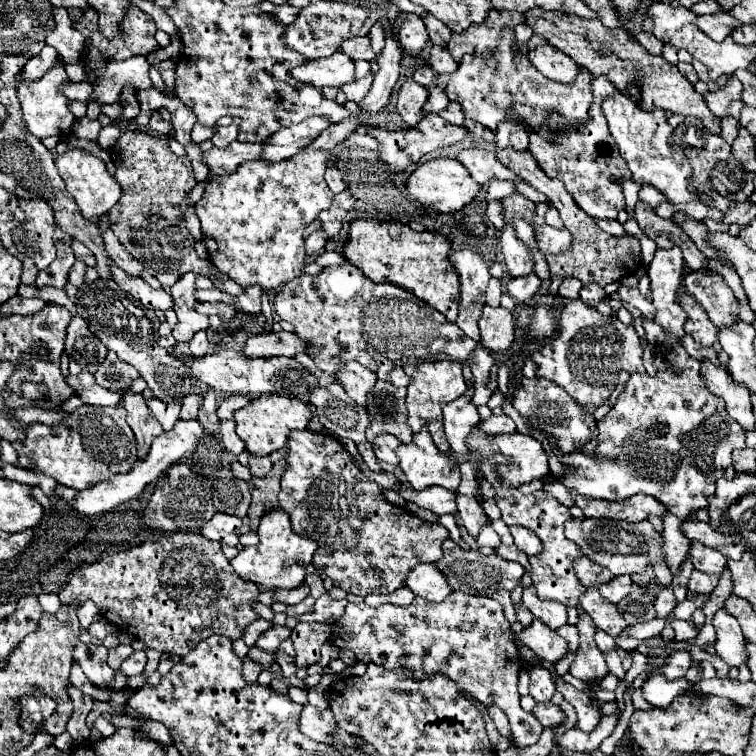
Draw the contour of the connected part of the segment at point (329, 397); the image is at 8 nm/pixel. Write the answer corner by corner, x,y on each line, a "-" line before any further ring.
338,383
314,387
310,391
310,403
316,407
324,429
354,443
366,441
368,413
364,407
356,405

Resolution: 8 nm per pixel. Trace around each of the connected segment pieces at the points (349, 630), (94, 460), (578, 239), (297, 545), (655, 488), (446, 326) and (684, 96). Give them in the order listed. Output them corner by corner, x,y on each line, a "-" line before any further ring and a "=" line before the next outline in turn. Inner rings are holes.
450,593
442,603
430,603
422,597
416,597
410,607
368,607
366,603
348,603
344,615
334,623
334,643
340,649
350,649
352,653
356,653
356,657
365,664
376,663
392,671
406,667
414,673
416,681
444,673
470,697
486,705
496,703
508,715
516,747
534,745
542,733
542,725
532,717
532,713
526,713
520,707
520,695
516,689
518,675
522,671
528,671
534,663
520,655
516,637
504,617
504,609
492,597
468,597
464,593
=
82,405
56,425
34,423
26,427
26,437
14,441
18,465
28,471
44,473
60,485
86,489
90,483
106,481
110,475
128,473
136,463
136,439
126,423
124,407
94,407
=
502,149
502,151
496,151
500,161
504,165
508,165
508,169
512,169
516,175
520,175
528,185
532,185
536,191
544,193
550,197
552,205
560,211
560,219
564,223
564,227
572,233
572,245
570,245
570,251
566,253
560,253
560,255
546,255
546,261
550,265
550,273
552,273
552,293
558,291
562,279
566,277
576,277
580,279
584,285
590,285
590,283
598,283
600,287
606,287
608,283
614,283
626,275
632,275
640,269
642,265
642,255
640,255
640,241
638,237
634,235
622,235
622,237
614,237
614,235
608,235
604,233
590,215
586,215
576,203
574,199
570,197
570,193
566,191
564,183
562,181
556,181
556,179
550,179
534,161
534,157
530,155
530,151
514,151
514,149
=
282,509
270,511
260,521
260,543
244,547
230,565
240,577
256,583
264,589
296,589
304,583
306,567
312,563
312,555
318,549
318,543
296,533
290,523
290,515
=
678,247
674,249
658,249
654,261
648,267
648,277
652,281
652,303
656,307
654,321
666,331
666,339
654,351
654,367
656,363
670,363
668,367
656,367
656,375
632,375
626,383
626,391
616,399
614,407
606,417
598,421
598,435
588,441
584,447
572,451
562,457
564,475
548,475
550,481
560,481
568,489
590,497
590,499
606,499
606,501
622,501
636,493
646,493
656,497
666,509
678,519
686,521
690,513
704,509
708,505
708,495
714,493
718,479
732,479
732,451
744,449
744,429
728,417
724,409
724,401
716,397
704,383
700,375
700,361
692,359
686,349
680,345
684,333
684,323
688,315
676,301
676,293
682,285
684,275
684,257
=
352,263
326,267
316,277
300,275
288,281
276,297
276,311
282,321
292,323
296,333
316,349
312,359
318,369
328,375
334,375
346,361
358,361
366,369
376,371
374,353
394,361
436,361
442,357
466,361
470,351
478,345
470,337
464,337
456,323
446,321
440,311
432,309
410,291
392,283
372,283
=
530,9
526,13
526,23
534,29
534,33
542,35
548,43
568,53
578,65
584,65
594,77
608,77
608,81
622,93
628,91
628,81
640,81
640,107
642,109
662,109
672,111
676,115
694,115
698,117
710,133
720,135
720,117
714,117
710,109
704,105
704,99
688,79
680,75
676,65
670,65
664,57
654,57
646,49
640,49
640,43
624,33
622,29
608,29
600,23
600,19
582,19
576,15
562,13
546,13
544,9

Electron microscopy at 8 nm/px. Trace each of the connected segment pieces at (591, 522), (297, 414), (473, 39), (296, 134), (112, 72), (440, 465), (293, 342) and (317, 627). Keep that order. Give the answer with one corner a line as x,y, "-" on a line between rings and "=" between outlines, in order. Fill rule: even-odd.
568,519
566,537
600,567
610,569
612,575
644,573
646,565
662,559
662,535
654,531
650,521
624,523
624,521
600,521
600,519
=
262,395
262,397
254,399
250,405
246,405
244,409
236,411
234,419
236,419
236,433
246,443
246,449
252,455
264,457
264,455
270,455
272,451
282,449
288,441
290,431
306,429
310,419
312,419
312,411
310,411
308,403
304,403
300,399
294,399
294,397
=
496,11
496,13
492,13
492,17
488,17
488,21
484,21
484,25
474,25
472,29
468,29
464,33
452,33
448,51
456,61
460,61
462,55
466,55
466,53
486,55
488,51
492,51
496,47
496,41
500,37
502,29
516,27
518,23
524,23
522,13
=
310,117
298,125
278,129
264,141
264,149
258,159
266,163
284,161
296,155
300,149
308,147
324,127
328,127
328,121
324,121
324,117
=
130,57
126,61
110,61
106,63
106,73
96,77
94,91
90,101
100,105
116,103
124,85
136,85
136,89
150,89
150,65
146,57
=
424,427
420,433
414,433
412,443
402,443
396,449
396,455
400,457
402,473
416,491
432,485
440,485
450,491
458,489
460,485
458,463
452,463
448,455
442,455
436,449
428,433
428,427
=
262,333
246,341
244,353
248,357
296,357
298,353
308,353
308,343
296,333
=
298,623
292,630
290,638
295,648
294,662
297,668
316,663
321,658
321,646
332,635
328,623

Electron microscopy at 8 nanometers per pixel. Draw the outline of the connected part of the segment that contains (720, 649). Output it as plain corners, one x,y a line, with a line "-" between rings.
724,609
716,611
714,615
714,629
716,629
716,655
726,661
728,667
740,667
748,661
748,651
744,647
744,635
740,625
734,617
728,617

